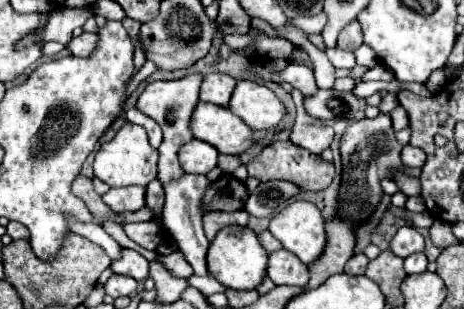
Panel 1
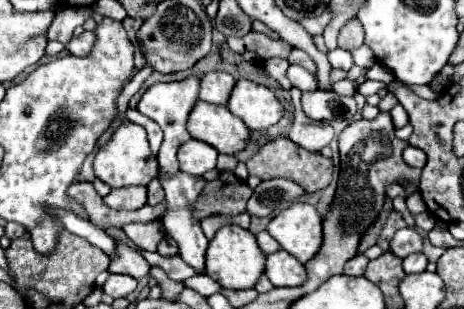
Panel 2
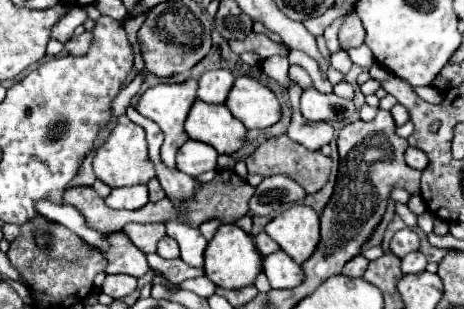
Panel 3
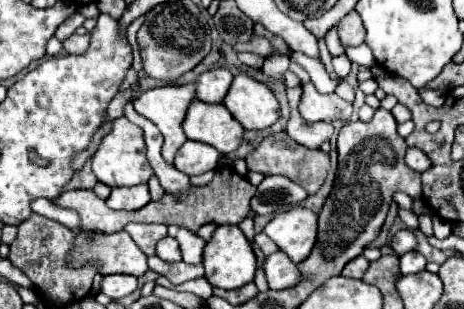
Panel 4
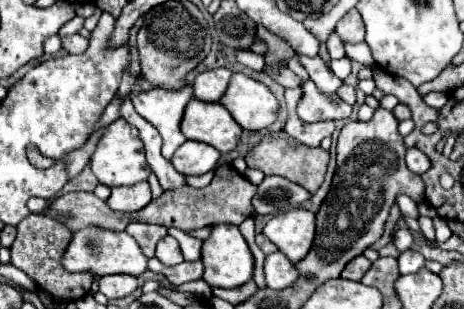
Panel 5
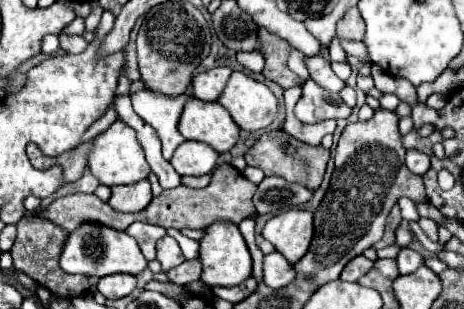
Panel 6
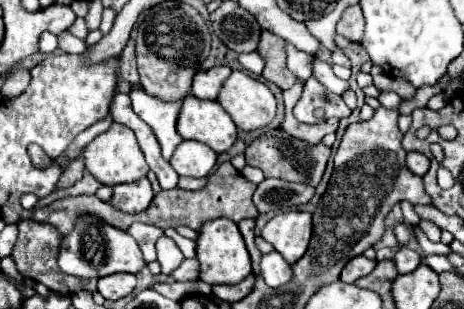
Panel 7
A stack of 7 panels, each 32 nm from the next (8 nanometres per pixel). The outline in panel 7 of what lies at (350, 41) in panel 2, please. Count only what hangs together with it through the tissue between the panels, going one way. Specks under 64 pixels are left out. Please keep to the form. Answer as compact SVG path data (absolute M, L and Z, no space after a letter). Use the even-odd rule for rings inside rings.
M358 4L352 6L352 8L348 8L342 14L336 32L340 36L348 38L348 40L356 40L356 42L362 40L362 34L364 34L364 18L362 18L362 10L360 10Z

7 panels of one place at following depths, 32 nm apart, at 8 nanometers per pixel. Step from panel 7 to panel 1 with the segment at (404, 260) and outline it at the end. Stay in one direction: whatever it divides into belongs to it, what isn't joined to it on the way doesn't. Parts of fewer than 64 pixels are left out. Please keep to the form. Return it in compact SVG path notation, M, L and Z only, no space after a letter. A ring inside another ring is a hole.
M412 254L404 260L404 270L408 274L418 274L418 272L426 272L426 266L428 266L428 260L424 254Z

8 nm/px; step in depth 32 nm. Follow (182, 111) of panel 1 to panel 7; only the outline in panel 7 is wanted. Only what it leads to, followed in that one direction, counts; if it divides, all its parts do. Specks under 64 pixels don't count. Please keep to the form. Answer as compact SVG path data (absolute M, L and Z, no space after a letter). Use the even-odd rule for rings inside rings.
M130 90L130 100L136 114L154 130L162 146L164 160L170 160L176 146L184 140L176 130L182 100L156 100L156 96L148 96L144 90Z

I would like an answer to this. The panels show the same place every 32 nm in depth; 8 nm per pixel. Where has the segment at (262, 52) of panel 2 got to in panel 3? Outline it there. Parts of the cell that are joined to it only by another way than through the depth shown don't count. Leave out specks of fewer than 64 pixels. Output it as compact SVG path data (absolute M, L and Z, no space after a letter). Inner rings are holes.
M252 32L252 36L248 36L248 40L230 40L230 48L236 52L236 54L242 54L242 52L256 52L262 60L270 58L270 56L286 56L290 52L290 48L286 44L278 44L278 42L272 42L268 36L264 34L256 34Z

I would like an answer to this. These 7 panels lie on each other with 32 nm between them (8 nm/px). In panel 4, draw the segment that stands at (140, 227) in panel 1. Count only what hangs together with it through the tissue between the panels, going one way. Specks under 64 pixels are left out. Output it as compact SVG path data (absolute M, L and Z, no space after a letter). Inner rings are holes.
M126 224L124 228L132 240L140 246L140 250L150 256L156 250L158 240L166 236L166 226L164 224Z

